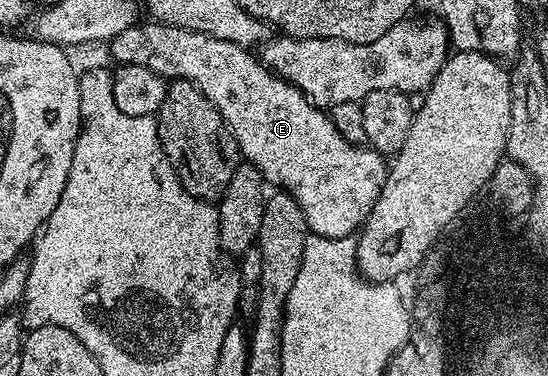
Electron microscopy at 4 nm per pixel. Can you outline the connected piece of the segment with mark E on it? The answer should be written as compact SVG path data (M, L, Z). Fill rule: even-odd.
M157 21L133 23L124 33L116 33L116 37L109 40L109 47L115 64L144 65L144 69L152 69L152 73L167 81L183 79L196 85L224 117L238 143L241 158L252 164L269 186L271 183L271 188L286 191L295 199L300 209L304 209L304 217L314 235L349 239L366 222L386 184L387 160L369 146L345 139L323 108L315 107L299 87L275 75L253 50L232 41L220 41L220 37L208 33L196 33Z

